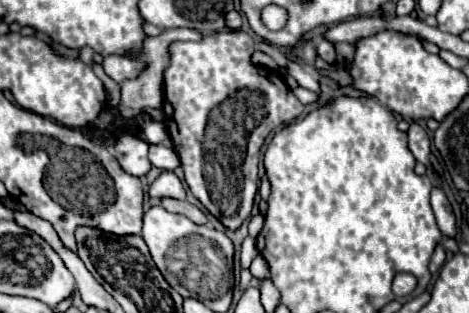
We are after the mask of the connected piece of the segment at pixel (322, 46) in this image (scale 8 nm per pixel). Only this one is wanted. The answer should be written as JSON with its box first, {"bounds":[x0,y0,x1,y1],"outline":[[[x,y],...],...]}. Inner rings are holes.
{"bounds":[317,39,335,63],"outline":[[[323,39],[323,41],[319,43],[317,53],[319,53],[319,57],[325,59],[327,63],[333,63],[333,59],[335,59],[335,47],[333,47],[333,43],[327,41],[327,39]]]}

